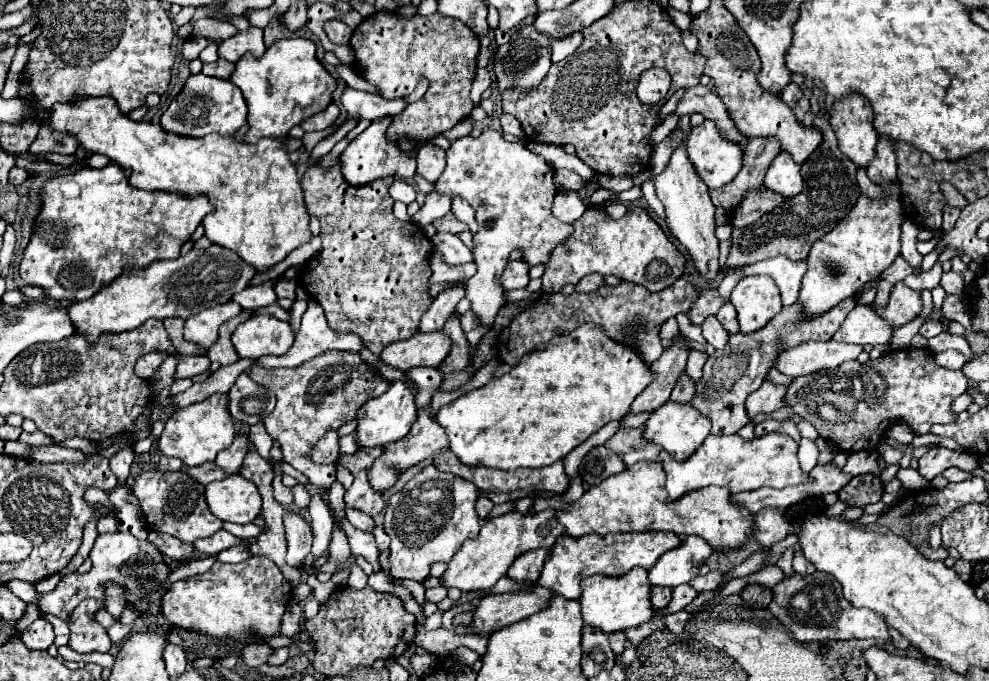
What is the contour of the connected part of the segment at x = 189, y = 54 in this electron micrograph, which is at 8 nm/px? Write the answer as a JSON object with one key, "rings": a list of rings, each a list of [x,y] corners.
{"rings":[[[192,38],[192,40],[186,40],[182,44],[182,56],[186,62],[192,62],[194,58],[198,58],[200,50],[206,48],[206,38]]]}

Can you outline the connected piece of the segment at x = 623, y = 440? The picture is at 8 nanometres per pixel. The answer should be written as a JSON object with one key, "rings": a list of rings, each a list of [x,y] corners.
{"rings":[[[644,426],[640,428],[620,428],[610,440],[604,442],[608,450],[618,454],[626,466],[632,466],[640,460],[658,462],[658,454],[662,448],[656,448],[656,444],[648,444],[644,440]]]}

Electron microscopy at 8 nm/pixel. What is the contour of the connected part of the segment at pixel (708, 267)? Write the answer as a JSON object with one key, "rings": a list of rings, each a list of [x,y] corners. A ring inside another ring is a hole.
{"rings":[[[686,144],[674,150],[670,162],[662,174],[652,178],[656,196],[666,208],[666,226],[676,236],[676,240],[688,250],[698,274],[704,282],[712,282],[720,272],[718,264],[718,240],[714,236],[714,204],[710,200],[706,184],[700,180],[694,166],[688,162]]]}

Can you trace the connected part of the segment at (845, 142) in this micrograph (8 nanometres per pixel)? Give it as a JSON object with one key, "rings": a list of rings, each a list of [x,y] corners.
{"rings":[[[858,92],[834,102],[830,110],[830,126],[836,132],[840,150],[856,166],[868,166],[874,158],[878,132],[874,130],[872,120],[874,112],[870,102]]]}

